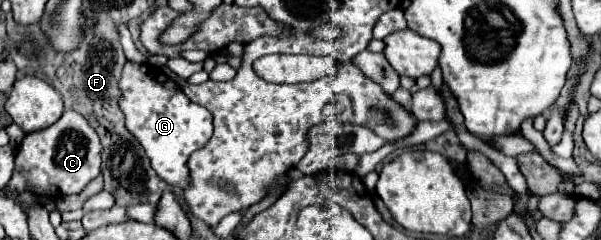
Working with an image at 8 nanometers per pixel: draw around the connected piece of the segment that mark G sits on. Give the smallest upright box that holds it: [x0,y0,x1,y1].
[119,62,213,190]

